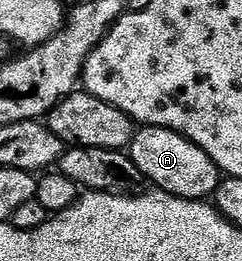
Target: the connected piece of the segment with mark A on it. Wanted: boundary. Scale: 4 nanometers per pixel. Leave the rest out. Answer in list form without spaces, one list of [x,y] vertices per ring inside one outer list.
[[[145,125],[137,128],[132,135],[130,156],[141,178],[152,184],[149,186],[182,199],[204,201],[211,198],[222,180],[220,168],[213,163],[210,155],[206,155],[206,151],[202,151],[202,147],[187,141],[180,133],[162,127]]]

